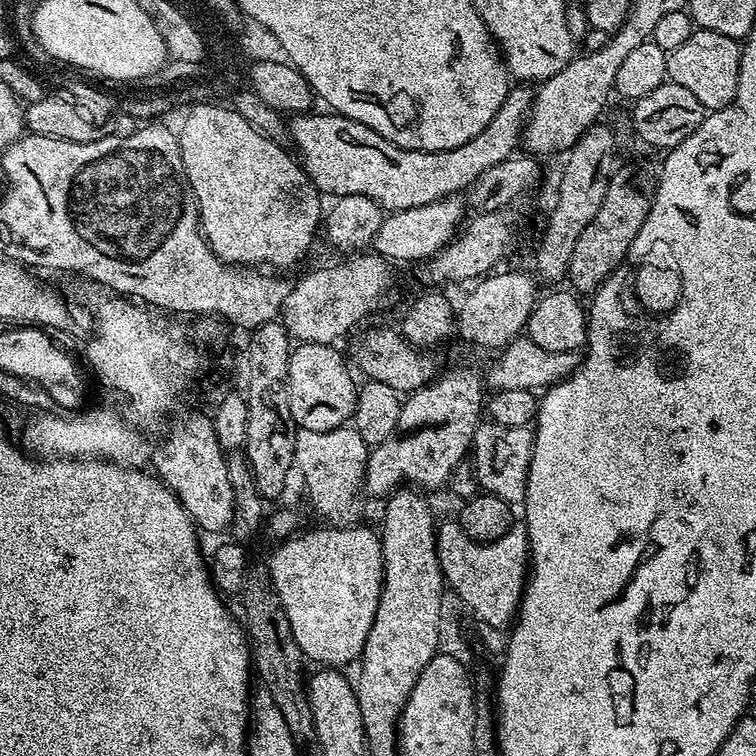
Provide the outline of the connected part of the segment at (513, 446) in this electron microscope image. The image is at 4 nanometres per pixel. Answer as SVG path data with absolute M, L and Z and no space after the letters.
M484 422L477 427L472 439L470 460L475 467L476 481L485 493L502 498L513 506L523 501L528 485L533 435L533 429L528 426L507 428L501 424Z

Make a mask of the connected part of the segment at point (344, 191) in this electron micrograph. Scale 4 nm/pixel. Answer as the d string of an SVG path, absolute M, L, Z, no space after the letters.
M528 86L509 87L502 106L498 106L498 114L490 118L490 122L470 142L445 152L419 152L406 150L394 146L394 142L386 142L382 134L374 134L370 126L362 126L362 122L354 122L350 118L339 114L315 116L315 111L309 110L303 114L296 114L287 121L291 147L296 147L295 155L302 165L304 172L312 180L317 192L329 197L349 196L362 194L370 198L384 209L385 213L398 210L410 210L414 206L426 206L447 196L454 196L472 187L472 184L490 166L498 166L507 156L513 155L521 147L524 134L524 121L532 110L534 92Z

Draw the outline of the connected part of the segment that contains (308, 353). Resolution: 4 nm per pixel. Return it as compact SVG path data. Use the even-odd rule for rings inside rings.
M297 343L288 354L288 369L284 385L290 418L301 428L330 431L347 425L356 409L357 381L352 381L353 369L344 365L342 357L331 344Z

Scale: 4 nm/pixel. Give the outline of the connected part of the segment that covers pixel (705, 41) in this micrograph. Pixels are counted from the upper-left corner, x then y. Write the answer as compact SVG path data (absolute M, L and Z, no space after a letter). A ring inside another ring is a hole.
M696 28L690 38L686 38L684 45L668 53L668 80L690 90L690 94L702 102L705 110L725 108L734 102L738 90L741 51L741 45L726 38L726 34L714 34L714 30Z

